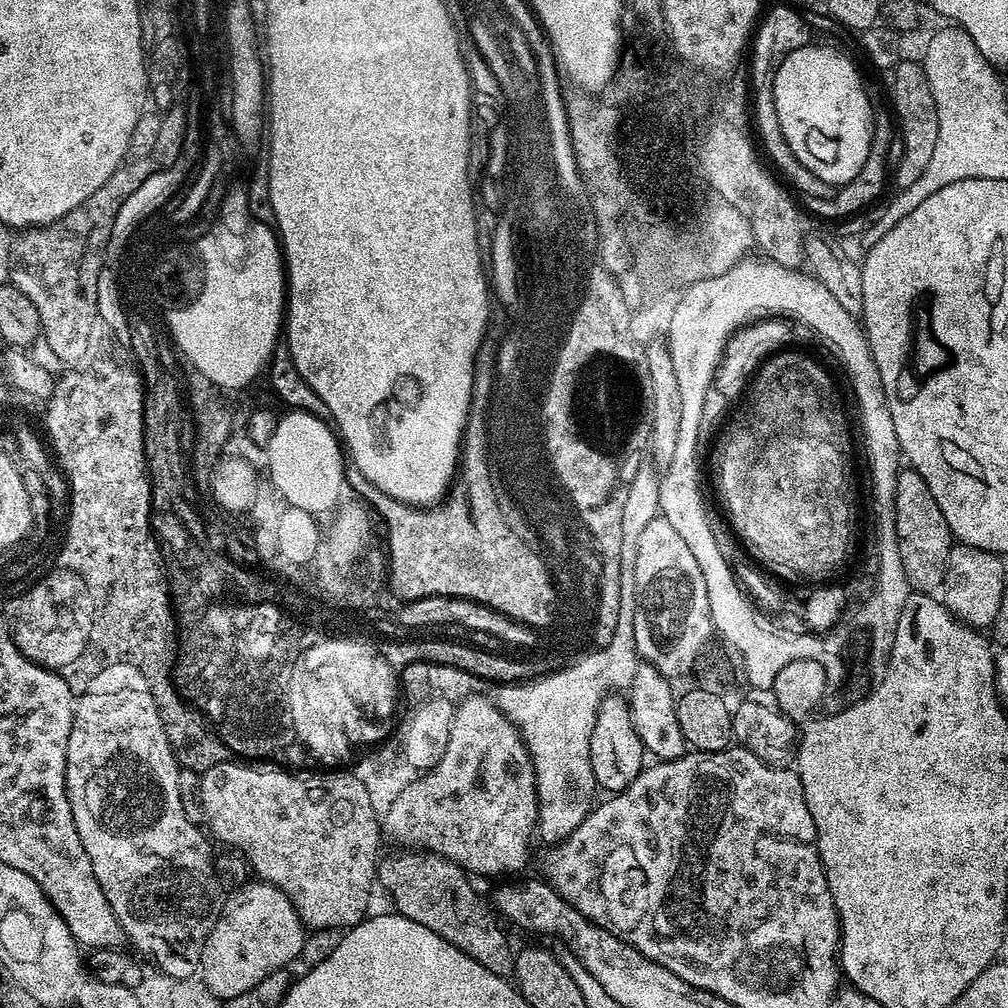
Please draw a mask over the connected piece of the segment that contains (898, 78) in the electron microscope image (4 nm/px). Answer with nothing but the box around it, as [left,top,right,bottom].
[891,58,938,190]

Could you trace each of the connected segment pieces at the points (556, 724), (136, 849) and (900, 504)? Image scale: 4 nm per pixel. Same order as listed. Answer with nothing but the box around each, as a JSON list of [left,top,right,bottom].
[[500,584,642,846],[64,686,226,982],[892,466,954,593]]

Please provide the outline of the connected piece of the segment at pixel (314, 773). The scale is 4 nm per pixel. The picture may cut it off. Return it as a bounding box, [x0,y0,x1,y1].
[198,762,382,930]

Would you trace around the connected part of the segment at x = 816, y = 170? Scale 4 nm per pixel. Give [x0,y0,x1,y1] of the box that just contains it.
[773,42,874,186]

